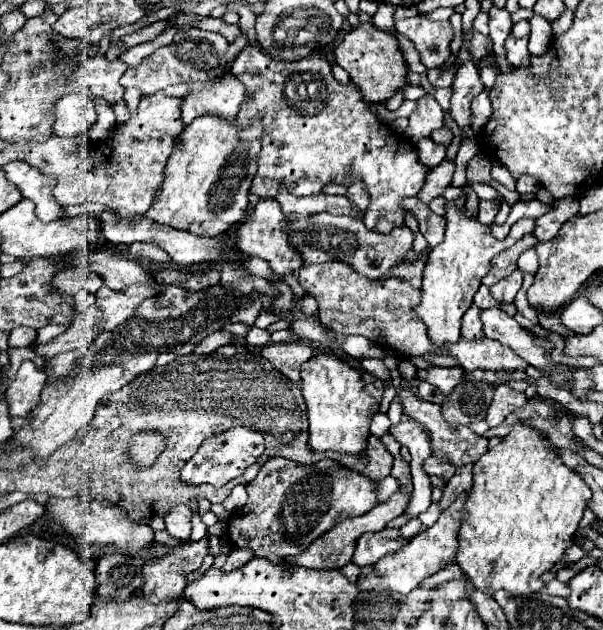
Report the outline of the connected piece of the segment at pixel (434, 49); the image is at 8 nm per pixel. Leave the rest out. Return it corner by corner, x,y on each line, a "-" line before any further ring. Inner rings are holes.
423,16
395,22
395,30
415,44
421,62
431,69
441,67
451,56
450,45
454,38
451,29
449,22
433,22

